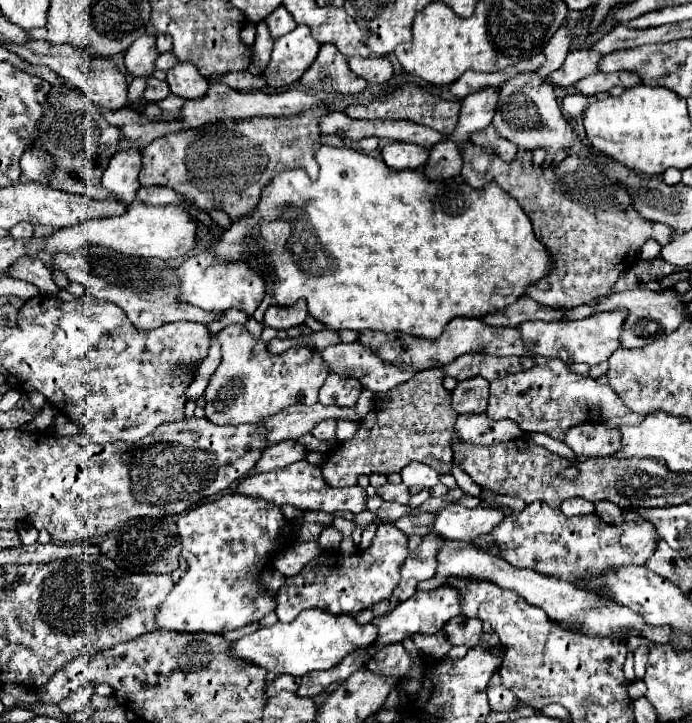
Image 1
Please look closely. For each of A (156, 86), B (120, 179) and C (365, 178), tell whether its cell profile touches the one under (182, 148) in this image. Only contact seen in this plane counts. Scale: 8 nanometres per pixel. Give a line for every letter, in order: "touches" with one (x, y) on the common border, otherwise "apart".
A: apart
B: touches (140, 169)
C: touches (280, 173)

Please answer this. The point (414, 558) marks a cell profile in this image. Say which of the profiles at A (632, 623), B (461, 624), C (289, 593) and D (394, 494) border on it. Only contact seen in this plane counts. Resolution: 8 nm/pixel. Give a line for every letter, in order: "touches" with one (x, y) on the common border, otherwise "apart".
A: touches (436, 562)
B: apart
C: touches (402, 566)
D: apart

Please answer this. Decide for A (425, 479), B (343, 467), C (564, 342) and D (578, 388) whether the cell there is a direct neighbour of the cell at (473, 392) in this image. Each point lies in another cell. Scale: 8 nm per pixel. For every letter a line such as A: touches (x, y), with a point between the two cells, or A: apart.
A: apart
B: touches (452, 405)
C: apart
D: touches (488, 397)

